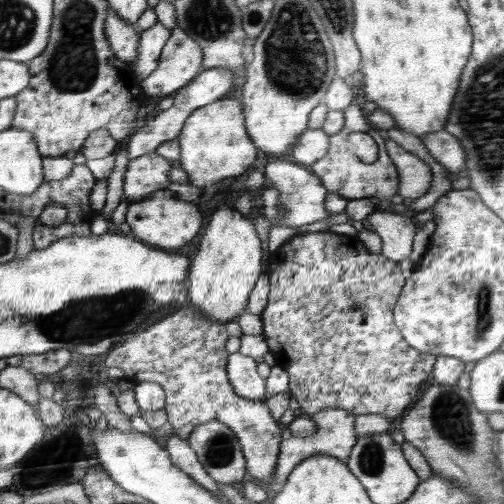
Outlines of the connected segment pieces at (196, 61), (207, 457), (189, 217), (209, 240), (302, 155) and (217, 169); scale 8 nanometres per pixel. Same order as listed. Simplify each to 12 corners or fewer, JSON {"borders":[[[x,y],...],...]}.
{"borders":[[[174,26],[157,68],[144,80],[164,97],[202,73],[199,43]],[[210,421],[187,438],[221,484],[246,476],[231,427]],[[165,189],[128,205],[133,236],[180,248],[202,228],[196,205]],[[228,204],[204,230],[186,280],[225,325],[262,274],[252,216]],[[308,128],[290,160],[309,167],[326,154],[330,138]],[[240,97],[196,110],[176,139],[200,190],[242,175],[258,152]]]}

